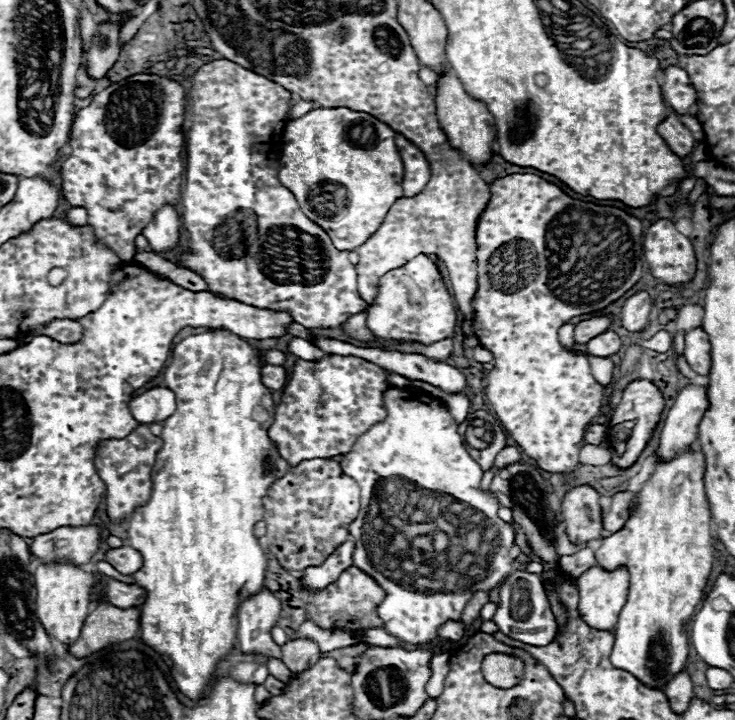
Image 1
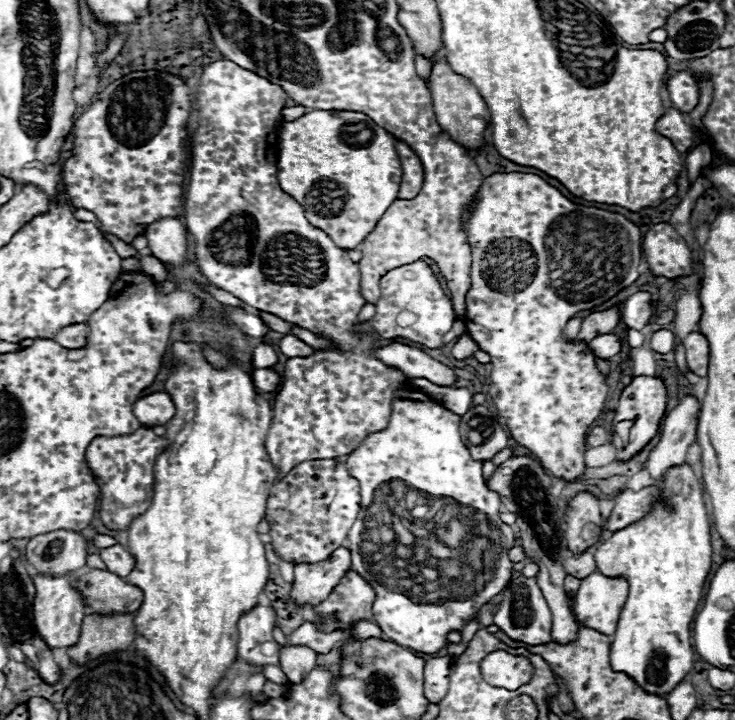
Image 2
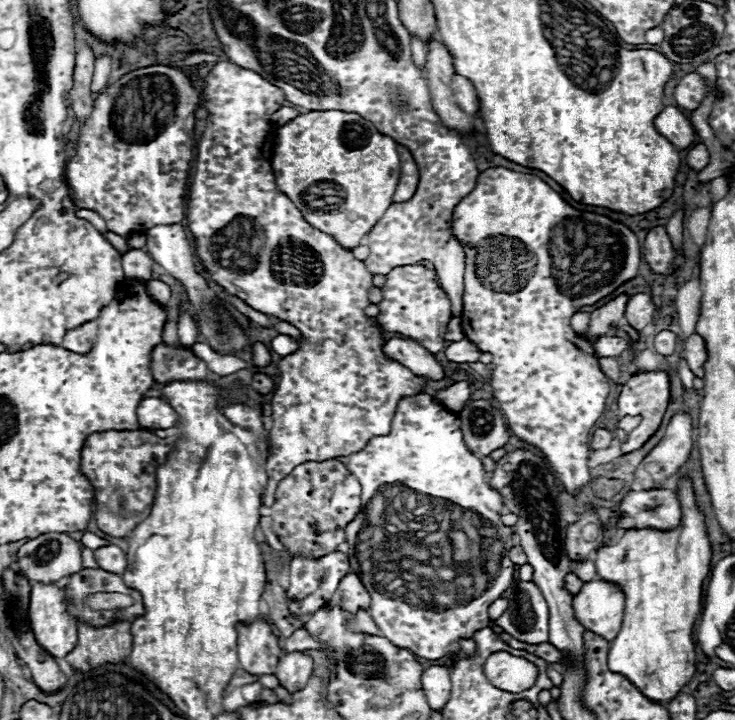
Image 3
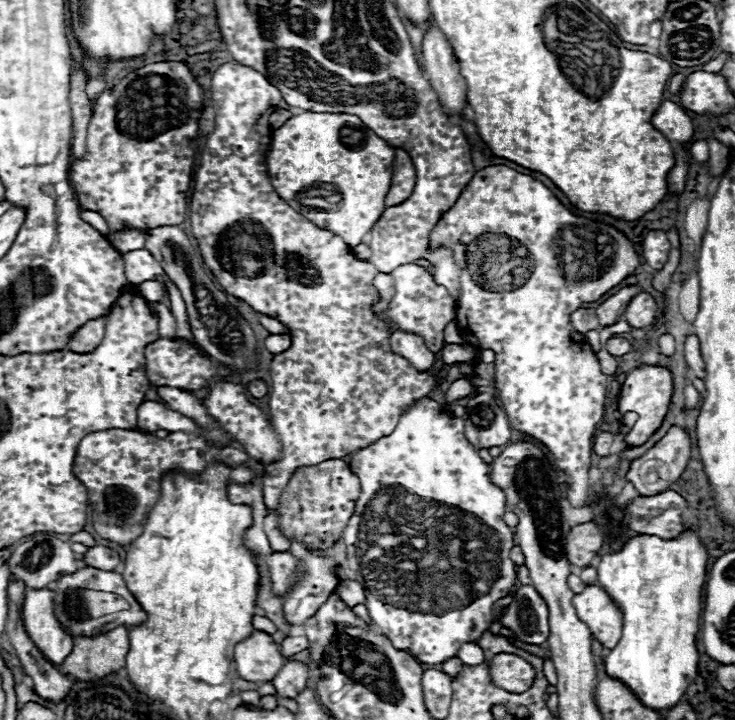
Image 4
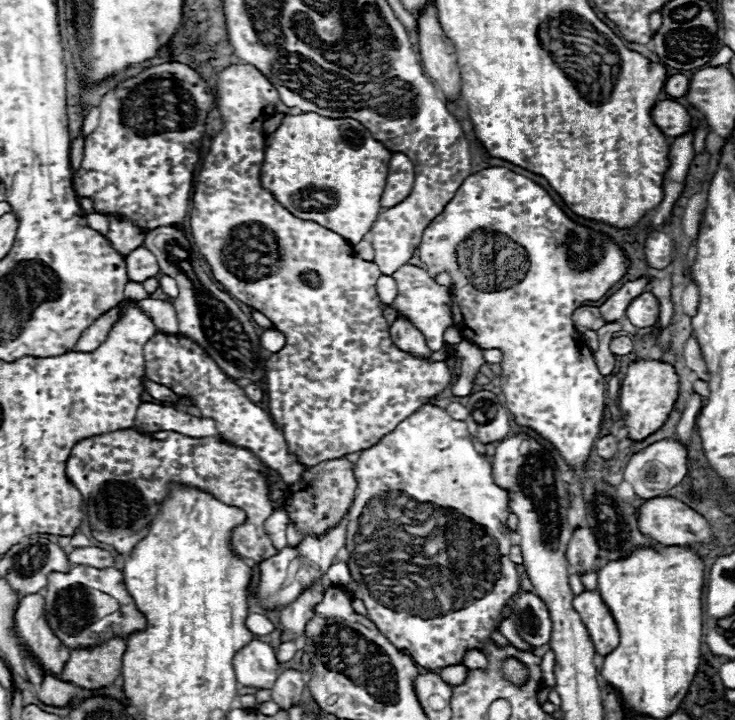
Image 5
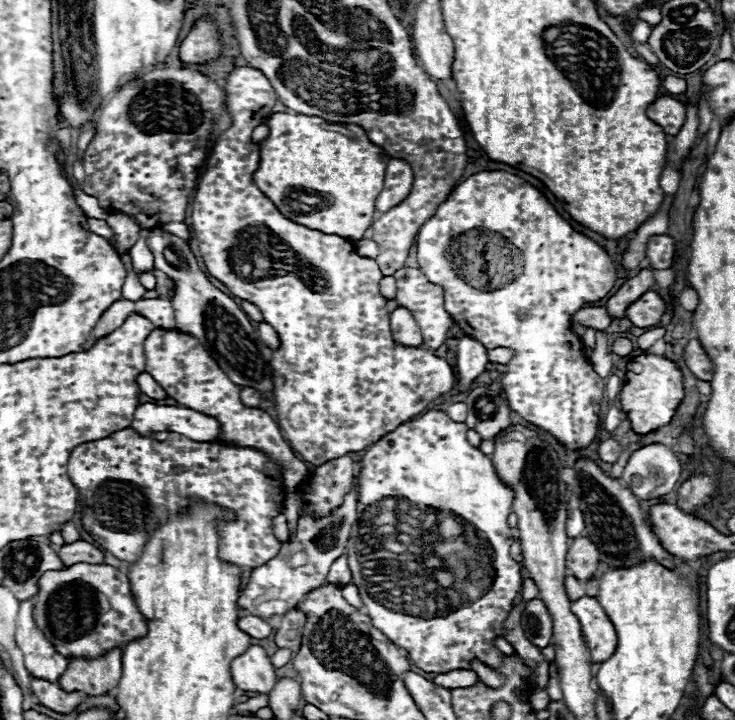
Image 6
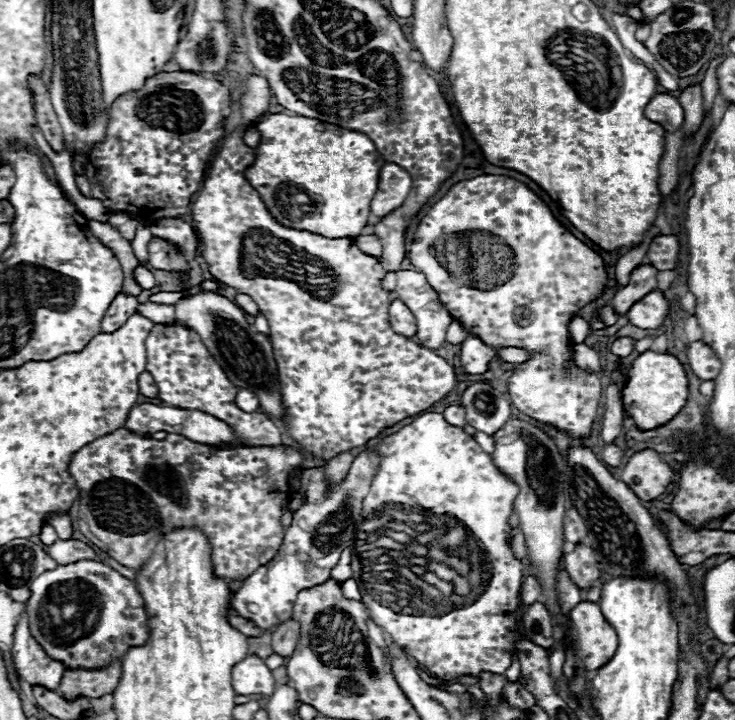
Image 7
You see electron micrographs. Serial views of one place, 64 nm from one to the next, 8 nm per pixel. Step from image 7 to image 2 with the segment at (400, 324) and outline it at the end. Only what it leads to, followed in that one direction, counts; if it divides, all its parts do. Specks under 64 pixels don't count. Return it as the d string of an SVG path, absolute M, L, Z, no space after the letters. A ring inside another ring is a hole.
M392 342L380 348L376 356L384 364L400 368L408 378L426 378L436 386L450 386L456 380L456 374L452 368L434 360L424 350L402 344L402 342Z

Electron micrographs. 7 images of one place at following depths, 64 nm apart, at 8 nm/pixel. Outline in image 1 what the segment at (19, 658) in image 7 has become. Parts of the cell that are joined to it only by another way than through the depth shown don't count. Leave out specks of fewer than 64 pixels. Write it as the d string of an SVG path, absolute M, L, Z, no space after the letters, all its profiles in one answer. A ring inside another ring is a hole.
M40 564L34 574L36 584L36 616L42 628L50 638L62 644L74 644L80 636L82 624L88 616L90 604L90 588L94 584L94 576L90 572L82 572L74 564Z

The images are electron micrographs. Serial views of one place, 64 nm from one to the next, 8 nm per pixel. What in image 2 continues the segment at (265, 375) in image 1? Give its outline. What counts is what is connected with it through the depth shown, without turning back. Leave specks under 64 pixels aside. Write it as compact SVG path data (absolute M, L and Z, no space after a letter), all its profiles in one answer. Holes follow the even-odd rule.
M260 368L260 370L252 370L252 382L254 388L260 392L274 392L280 384L280 376L270 368Z

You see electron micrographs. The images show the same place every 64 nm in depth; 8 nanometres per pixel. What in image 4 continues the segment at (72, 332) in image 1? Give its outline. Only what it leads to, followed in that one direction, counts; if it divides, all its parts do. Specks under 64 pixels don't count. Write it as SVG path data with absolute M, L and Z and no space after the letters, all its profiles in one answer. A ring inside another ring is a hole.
M96 318L90 320L88 324L84 324L84 328L80 328L68 342L68 348L72 352L92 352L98 348L98 344L104 338L104 330L106 330L106 320L104 318Z

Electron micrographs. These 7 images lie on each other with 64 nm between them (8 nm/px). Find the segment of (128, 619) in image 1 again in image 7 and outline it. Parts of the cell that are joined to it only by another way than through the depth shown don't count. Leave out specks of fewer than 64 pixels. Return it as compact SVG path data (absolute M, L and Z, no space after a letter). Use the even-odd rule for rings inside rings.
M116 662L104 670L66 670L58 692L66 700L74 700L76 696L84 698L100 698L104 694L112 694L120 682L122 666Z

